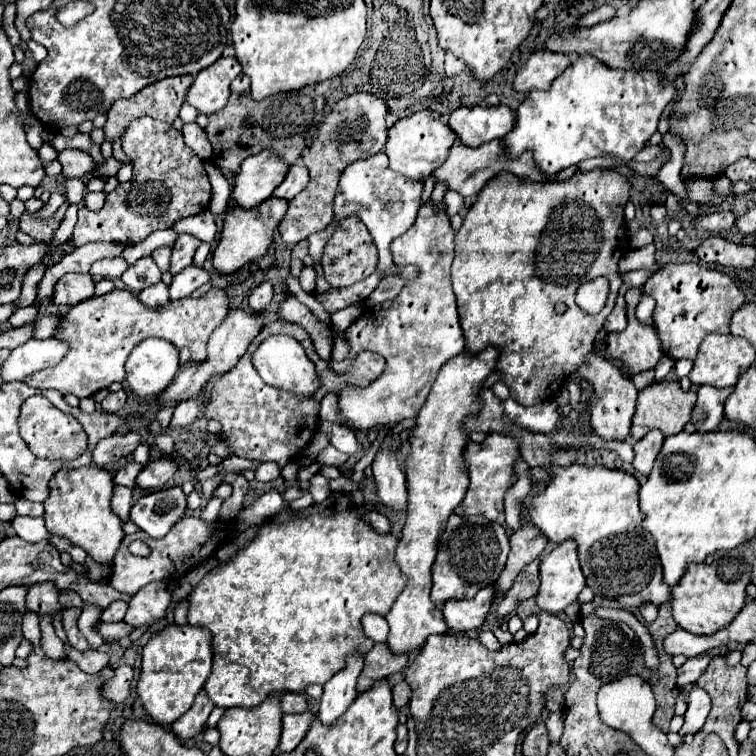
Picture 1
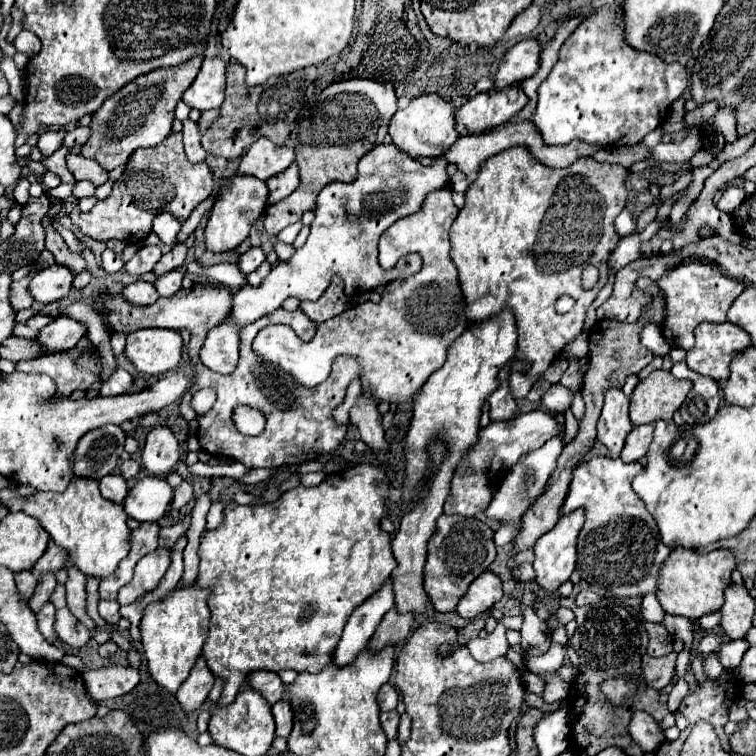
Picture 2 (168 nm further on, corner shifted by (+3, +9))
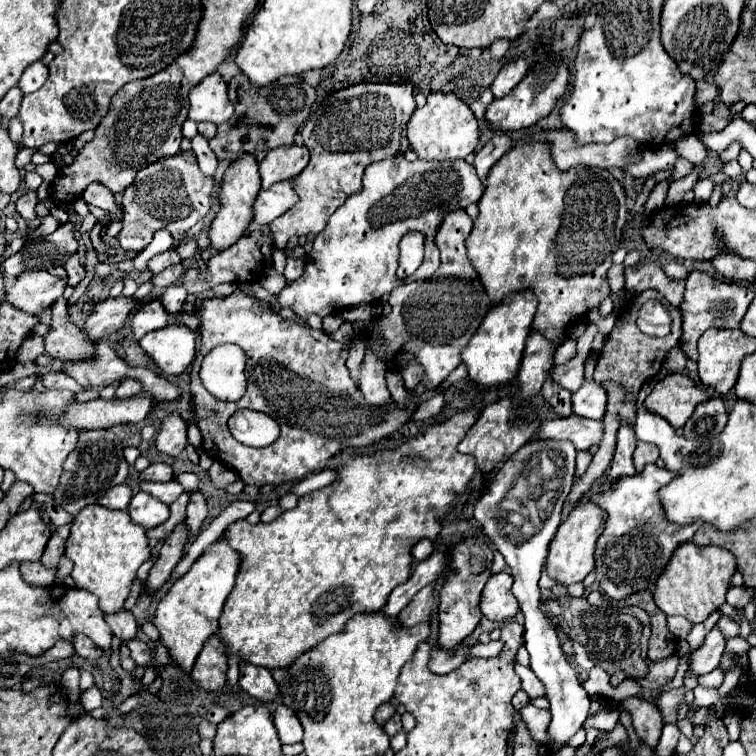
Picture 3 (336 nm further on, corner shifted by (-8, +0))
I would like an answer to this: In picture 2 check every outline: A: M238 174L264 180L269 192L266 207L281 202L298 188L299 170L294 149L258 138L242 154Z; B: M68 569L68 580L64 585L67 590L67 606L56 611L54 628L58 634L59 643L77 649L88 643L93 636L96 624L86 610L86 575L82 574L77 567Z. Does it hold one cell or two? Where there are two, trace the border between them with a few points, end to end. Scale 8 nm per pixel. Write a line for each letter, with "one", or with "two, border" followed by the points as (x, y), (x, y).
A: two, border (295, 161), (280, 172), (265, 181)
B: two, border (67, 606), (79, 620), (92, 632)

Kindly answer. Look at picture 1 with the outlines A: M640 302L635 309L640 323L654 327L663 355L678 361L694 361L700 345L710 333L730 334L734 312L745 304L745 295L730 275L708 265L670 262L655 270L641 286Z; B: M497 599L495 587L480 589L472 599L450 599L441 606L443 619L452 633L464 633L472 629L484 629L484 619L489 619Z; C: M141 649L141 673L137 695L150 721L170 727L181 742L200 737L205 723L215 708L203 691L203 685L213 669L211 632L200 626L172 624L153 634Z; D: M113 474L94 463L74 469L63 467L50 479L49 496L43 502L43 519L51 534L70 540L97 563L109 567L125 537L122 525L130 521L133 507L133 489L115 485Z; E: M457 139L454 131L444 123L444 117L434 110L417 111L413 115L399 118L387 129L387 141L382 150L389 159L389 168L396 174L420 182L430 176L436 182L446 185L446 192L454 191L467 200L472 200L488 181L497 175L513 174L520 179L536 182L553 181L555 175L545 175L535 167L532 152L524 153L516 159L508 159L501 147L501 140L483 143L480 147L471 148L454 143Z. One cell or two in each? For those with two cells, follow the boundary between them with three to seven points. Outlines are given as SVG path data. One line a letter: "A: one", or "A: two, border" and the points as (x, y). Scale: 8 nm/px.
A: two, border (643, 292), (654, 299), (654, 308), (651, 315), (653, 325)
B: one
C: two, border (202, 690), (195, 696), (189, 709), (170, 727)
D: two, border (115, 485), (110, 499), (110, 507), (123, 522)
E: two, border (454, 143), (448, 151), (448, 156), (431, 175)

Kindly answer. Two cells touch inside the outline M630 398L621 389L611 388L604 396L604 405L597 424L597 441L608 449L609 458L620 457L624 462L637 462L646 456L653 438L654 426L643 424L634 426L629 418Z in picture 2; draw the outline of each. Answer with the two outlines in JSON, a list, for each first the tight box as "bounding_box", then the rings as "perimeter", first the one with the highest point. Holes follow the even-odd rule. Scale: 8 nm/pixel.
[{"bounding_box":[597,389,634,458],"perimeter":[[[621,389],[607,390],[597,424],[597,441],[607,447],[609,458],[620,457],[627,436],[634,429],[629,418],[629,406],[630,398]]]},{"bounding_box":[620,424,654,462],"perimeter":[[[643,424],[634,426],[634,429],[628,434],[620,458],[624,462],[637,462],[640,458],[646,456],[653,438],[654,426],[652,424]]]}]

